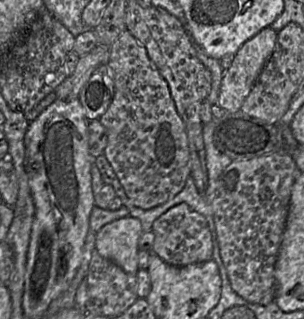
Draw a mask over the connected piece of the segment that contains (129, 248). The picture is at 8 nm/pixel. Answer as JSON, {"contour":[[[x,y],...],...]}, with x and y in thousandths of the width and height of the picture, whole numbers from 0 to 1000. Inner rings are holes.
{"contour":[[[428,674],[382,687],[316,730],[313,781],[411,853],[447,862],[457,846],[454,755],[467,734],[457,687]]]}

